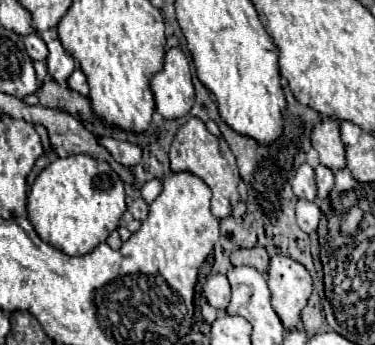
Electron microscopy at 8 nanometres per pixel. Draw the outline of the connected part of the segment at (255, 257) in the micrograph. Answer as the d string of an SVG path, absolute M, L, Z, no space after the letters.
M263 247L237 249L231 253L231 263L233 265L249 265L249 267L255 267L257 271L265 273L269 267L269 253Z

